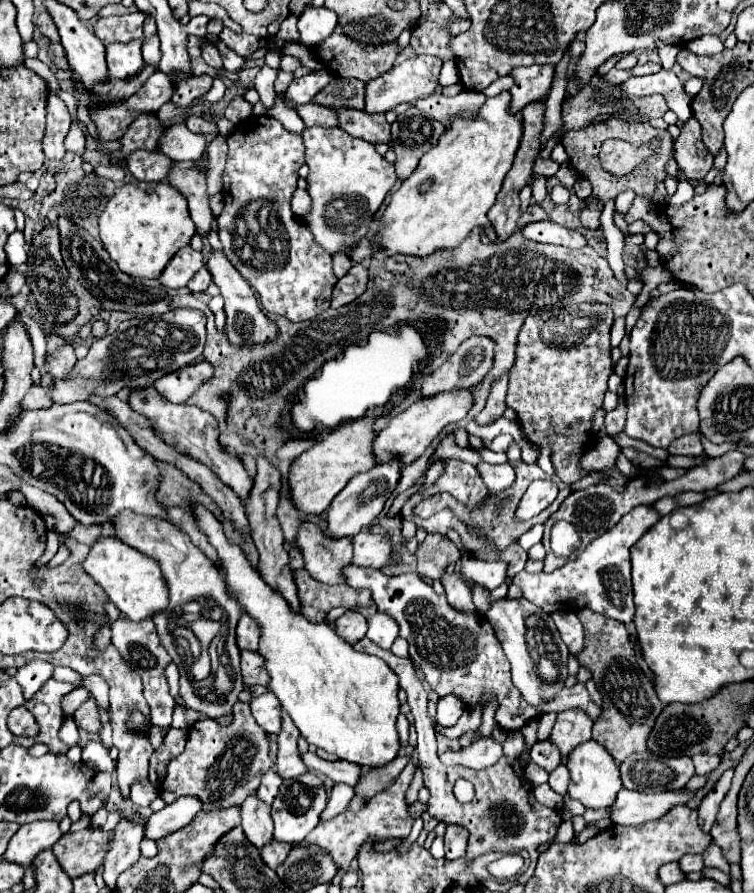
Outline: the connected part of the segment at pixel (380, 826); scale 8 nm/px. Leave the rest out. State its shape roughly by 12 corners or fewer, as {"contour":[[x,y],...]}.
{"contour":[[417,764],[361,810],[321,822],[297,846],[321,846],[343,872],[367,840],[409,836]]}

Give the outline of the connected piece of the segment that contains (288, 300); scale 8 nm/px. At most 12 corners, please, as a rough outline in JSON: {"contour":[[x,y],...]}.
{"contour":[[225,136],[219,238],[267,312],[329,308],[331,256],[291,212],[301,136]]}

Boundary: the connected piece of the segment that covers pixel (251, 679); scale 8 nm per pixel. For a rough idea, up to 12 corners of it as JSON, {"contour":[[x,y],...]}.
{"contour":[[241,650],[241,674],[247,686],[269,684],[263,658]]}

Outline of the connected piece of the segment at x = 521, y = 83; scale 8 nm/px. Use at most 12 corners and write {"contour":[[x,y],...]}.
{"contour":[[555,66],[515,68],[511,110],[545,98]]}

